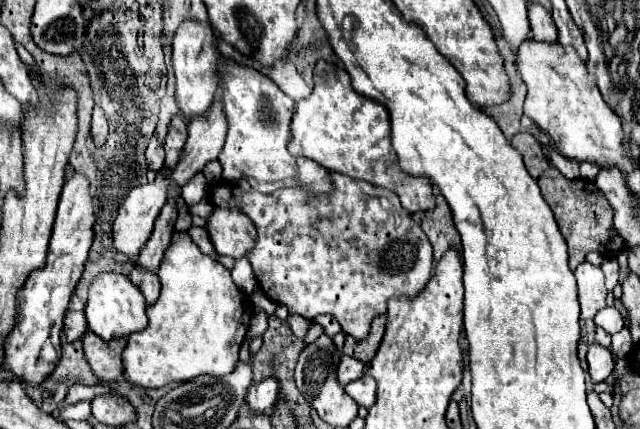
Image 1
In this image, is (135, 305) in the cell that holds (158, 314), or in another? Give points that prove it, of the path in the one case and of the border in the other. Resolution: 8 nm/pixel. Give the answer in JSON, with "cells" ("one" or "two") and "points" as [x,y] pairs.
{"cells":"two","points":[[126,338],[129,338],[129,335],[132,335],[133,333],[143,331],[143,329],[147,327],[148,318],[146,318],[146,306]]}

